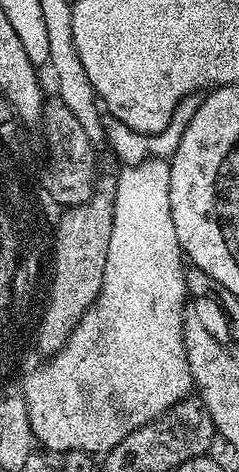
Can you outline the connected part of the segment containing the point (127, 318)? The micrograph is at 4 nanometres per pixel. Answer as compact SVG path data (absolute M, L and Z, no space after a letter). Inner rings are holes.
M148 160L122 167L116 173L117 193L115 194L115 210L113 211L112 241L109 253L108 275L105 277L105 293L101 296L98 311L93 311L84 320L84 324L77 328L67 348L54 360L48 371L38 372L29 380L28 386L23 389L23 395L27 402L27 414L31 420L31 430L34 441L46 453L64 454L71 450L83 450L94 454L104 454L112 450L118 442L119 433L122 431L121 420L126 420L129 426L146 424L151 422L159 414L163 414L179 401L186 399L193 388L191 370L187 366L187 354L185 353L185 335L183 334L183 322L185 321L185 309L187 307L187 289L185 286L186 269L183 264L183 253L179 246L179 238L175 234L175 222L171 222L171 202L169 201L169 160Z

